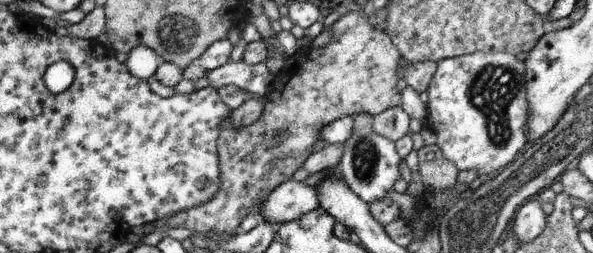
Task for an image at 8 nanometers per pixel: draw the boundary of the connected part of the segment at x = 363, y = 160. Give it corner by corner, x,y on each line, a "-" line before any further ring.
362,112
351,116
356,120
351,136
345,141
344,152
338,164
338,173
348,187
368,205
378,199
386,198
400,178
398,165
403,161
396,151
394,142
372,130
373,115

